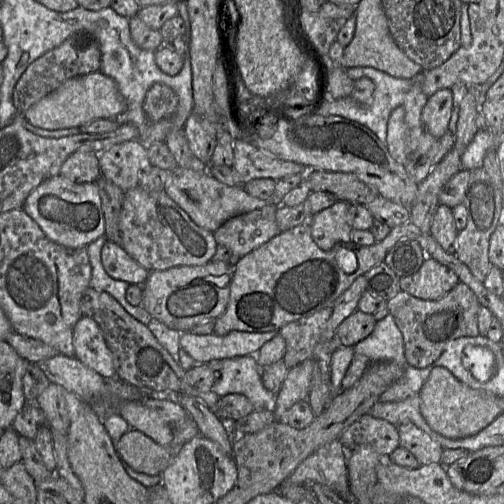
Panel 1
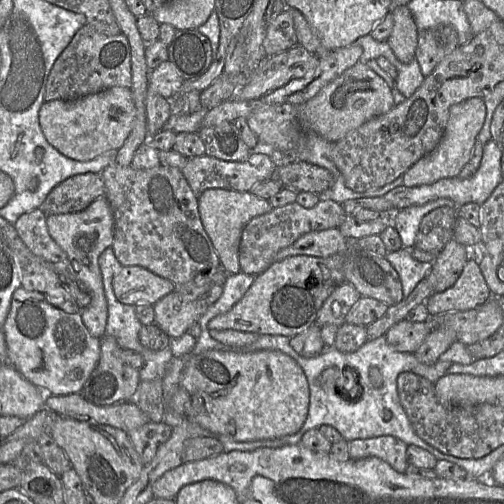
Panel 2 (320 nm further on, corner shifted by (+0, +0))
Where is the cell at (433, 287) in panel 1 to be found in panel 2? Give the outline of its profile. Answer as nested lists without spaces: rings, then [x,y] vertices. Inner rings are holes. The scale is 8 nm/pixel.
[[[471,257],[455,284],[443,292],[433,292],[425,305],[430,315],[468,311],[484,304],[491,296],[479,267],[479,259]]]

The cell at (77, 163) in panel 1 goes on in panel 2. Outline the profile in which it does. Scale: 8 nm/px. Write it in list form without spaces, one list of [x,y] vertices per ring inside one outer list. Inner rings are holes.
[[[88,172],[71,176],[55,186],[40,208],[46,215],[76,213],[104,196],[101,174]]]

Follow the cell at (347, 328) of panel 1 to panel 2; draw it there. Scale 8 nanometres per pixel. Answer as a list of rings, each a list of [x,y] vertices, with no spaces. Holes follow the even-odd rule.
[[[404,319],[393,325],[384,336],[393,350],[414,354],[431,332],[426,322]]]

